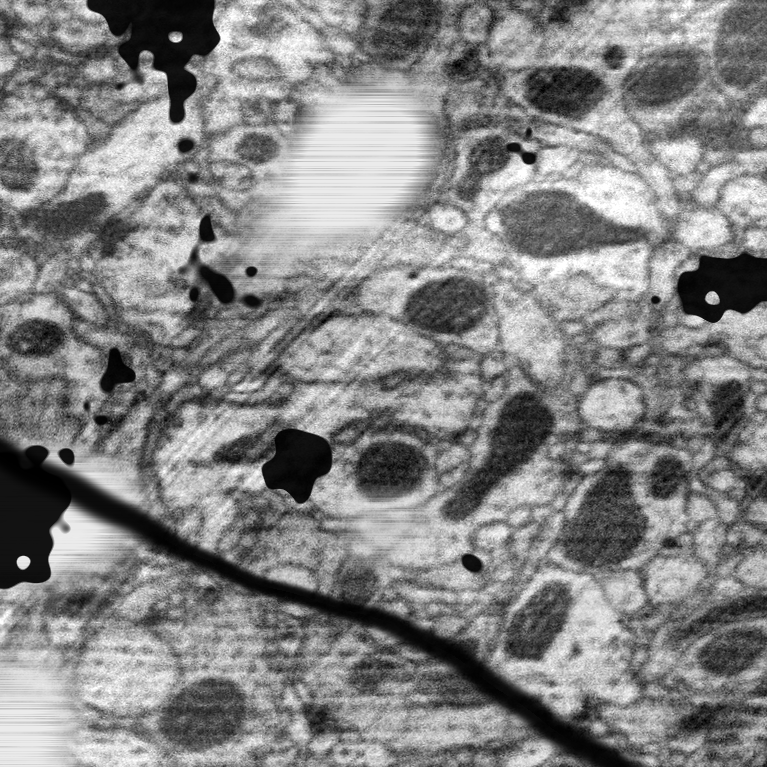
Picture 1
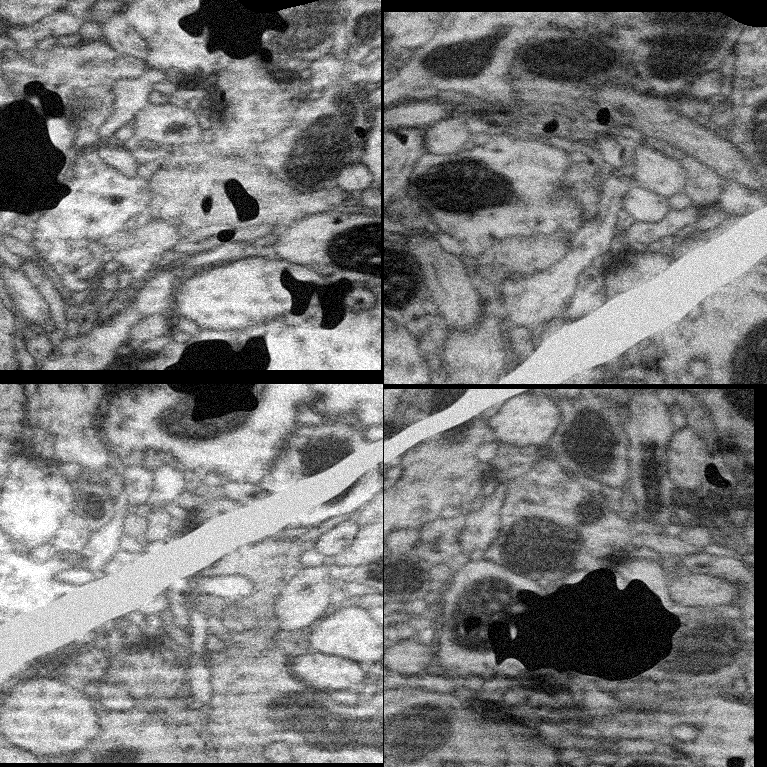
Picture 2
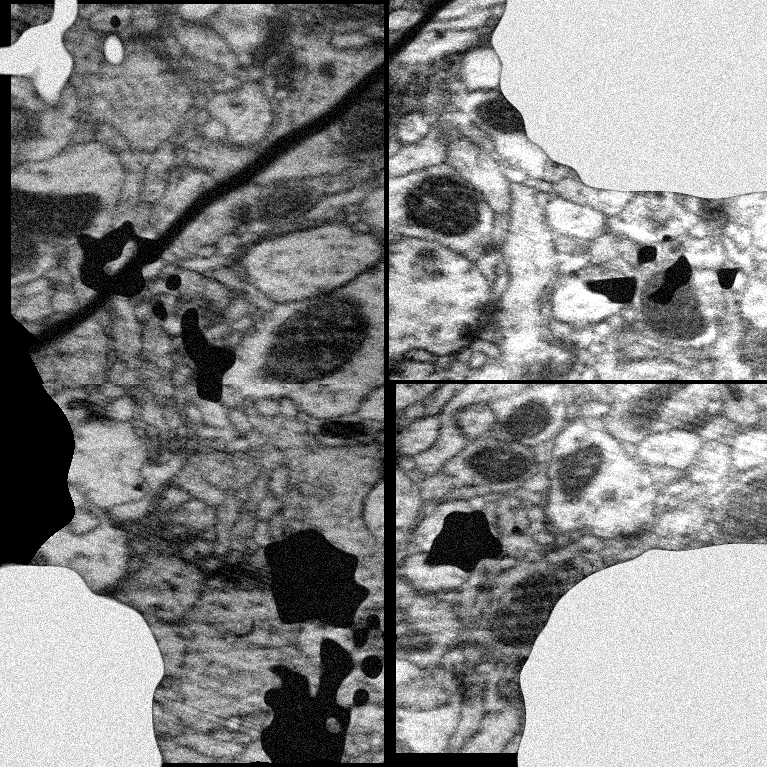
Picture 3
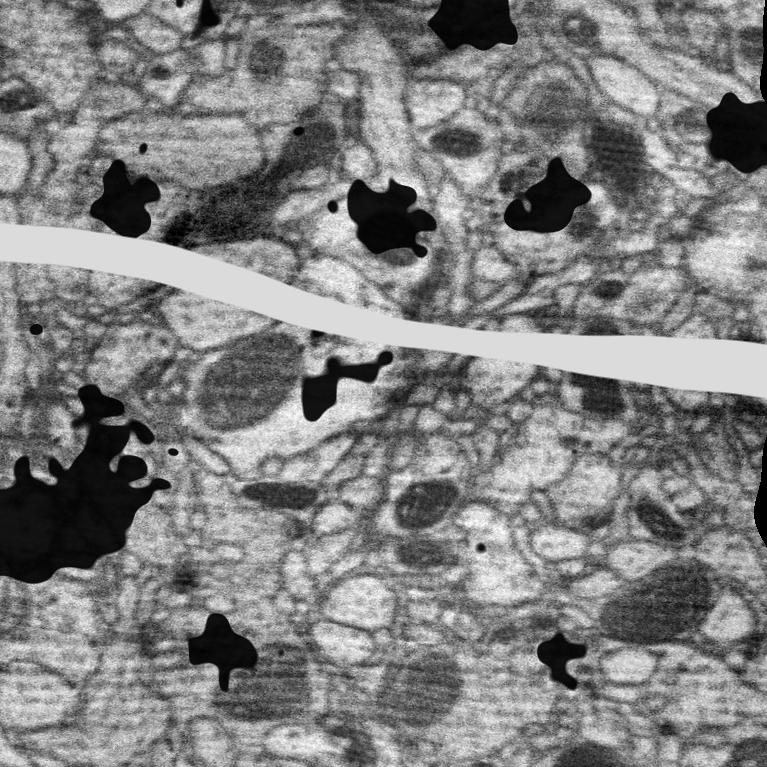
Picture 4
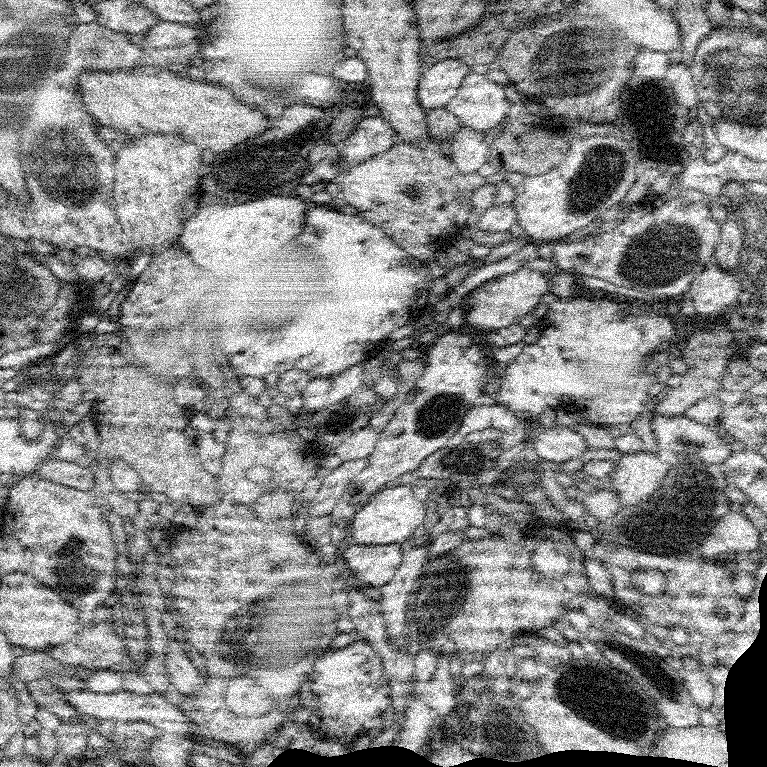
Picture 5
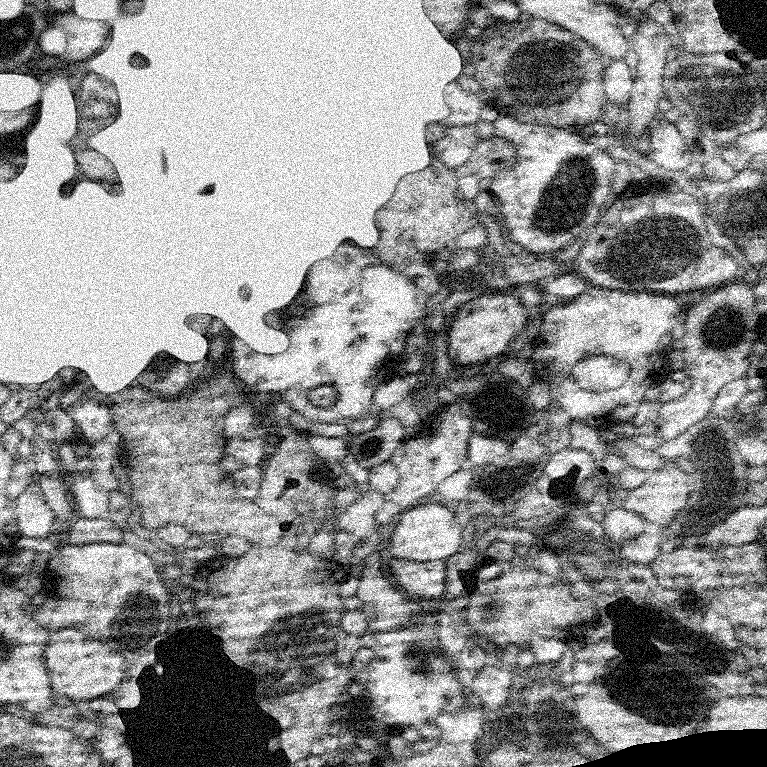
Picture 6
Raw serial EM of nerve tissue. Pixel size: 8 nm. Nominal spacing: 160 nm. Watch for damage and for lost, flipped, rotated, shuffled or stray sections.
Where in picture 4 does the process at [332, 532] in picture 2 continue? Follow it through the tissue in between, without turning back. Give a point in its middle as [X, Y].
[334, 516]

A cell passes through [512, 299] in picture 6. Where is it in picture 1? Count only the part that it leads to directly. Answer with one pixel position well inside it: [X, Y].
[613, 405]

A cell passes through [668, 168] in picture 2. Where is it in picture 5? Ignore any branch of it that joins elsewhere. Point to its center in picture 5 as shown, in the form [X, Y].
[651, 28]

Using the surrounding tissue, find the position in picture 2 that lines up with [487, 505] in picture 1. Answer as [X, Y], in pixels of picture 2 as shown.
[412, 514]

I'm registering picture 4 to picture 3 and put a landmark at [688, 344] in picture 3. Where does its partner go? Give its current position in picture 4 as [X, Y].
[605, 429]

